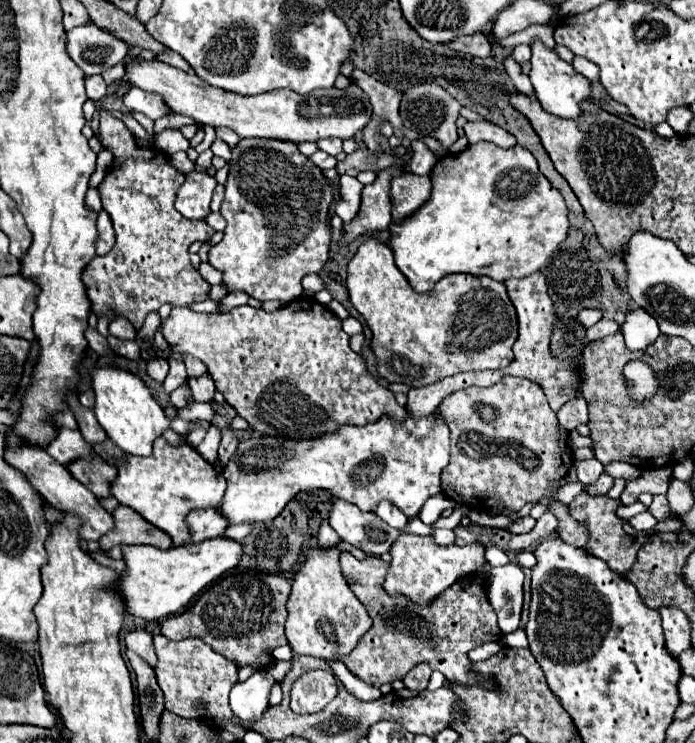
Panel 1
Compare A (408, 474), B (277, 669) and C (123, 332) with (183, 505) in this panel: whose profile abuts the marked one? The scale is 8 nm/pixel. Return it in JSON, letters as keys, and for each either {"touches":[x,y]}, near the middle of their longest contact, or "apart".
{"A":{"touches":[225,489]},"B":"apart","C":"apart"}

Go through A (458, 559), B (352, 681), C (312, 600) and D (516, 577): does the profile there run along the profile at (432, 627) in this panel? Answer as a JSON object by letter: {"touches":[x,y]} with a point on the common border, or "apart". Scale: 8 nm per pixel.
{"A":{"touches":[410,597]},"B":{"touches":[358,676]},"C":{"touches":[360,603]},"D":{"touches":[493,608]}}

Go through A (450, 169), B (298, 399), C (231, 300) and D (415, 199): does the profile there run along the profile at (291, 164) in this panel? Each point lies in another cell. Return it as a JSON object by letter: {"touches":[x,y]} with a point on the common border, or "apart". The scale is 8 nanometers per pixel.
{"A":"apart","B":{"touches":[295,299]},"C":{"touches":[240,289]},"D":"apart"}

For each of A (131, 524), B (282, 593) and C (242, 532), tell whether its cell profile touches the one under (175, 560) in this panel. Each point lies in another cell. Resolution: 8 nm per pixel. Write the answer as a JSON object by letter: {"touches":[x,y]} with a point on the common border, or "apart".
{"A":{"touches":[148,545]},"B":{"touches":[209,585]},"C":{"touches":[232,538]}}

